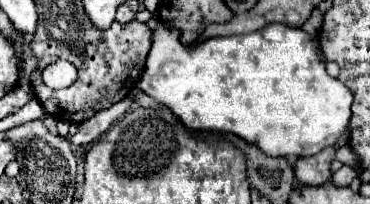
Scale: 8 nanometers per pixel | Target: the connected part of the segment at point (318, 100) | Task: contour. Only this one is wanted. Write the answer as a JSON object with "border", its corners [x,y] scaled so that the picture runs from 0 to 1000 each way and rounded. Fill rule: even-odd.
{"border":[[[730,118],[676,167],[568,186],[530,235],[486,216],[486,147],[432,127],[416,157],[411,245],[373,422],[422,500],[454,520],[514,637],[622,647],[692,706],[735,775],[822,775],[903,716],[941,637],[941,598],[951,578],[946,520],[957,471],[914,382],[881,363],[878,314],[859,186],[838,176],[816,137],[773,118]]]}

